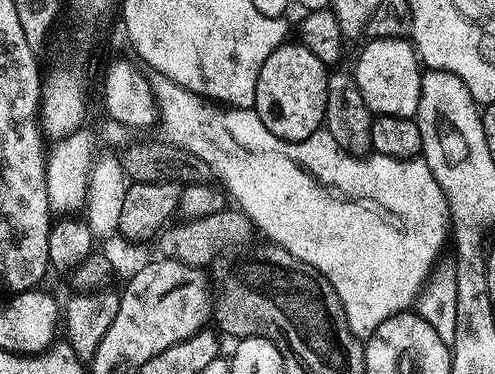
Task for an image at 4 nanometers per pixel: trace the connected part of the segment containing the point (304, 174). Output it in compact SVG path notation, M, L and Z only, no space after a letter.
M162 76L154 79L153 89L156 101L159 103L161 126L163 122L163 130L167 133L164 134L166 141L179 146L182 150L193 152L193 156L205 160L205 164L211 169L214 181L226 191L230 201L247 215L250 225L256 226L263 233L260 235L266 241L275 242L281 248L285 248L285 252L297 256L297 260L309 264L321 276L325 276L325 280L329 280L329 284L333 284L333 292L337 292L337 296L341 300L341 308L345 308L345 320L349 324L349 328L355 333L356 338L360 340L370 338L371 333L378 326L385 324L385 320L389 320L395 314L410 311L416 305L425 283L432 277L433 271L436 269L435 261L438 260L443 245L446 242L448 245L449 231L452 229L451 209L447 206L447 198L443 195L441 184L437 184L433 172L429 172L427 163L423 161L422 157L390 158L377 153L372 153L370 156L349 154L340 148L337 140L333 140L333 136L326 128L315 130L313 136L309 136L300 142L286 142L277 136L273 136L273 132L269 132L269 128L265 128L265 124L261 124L261 120L255 115L254 109L237 110L216 104L202 98L199 94L181 88L177 83Z

